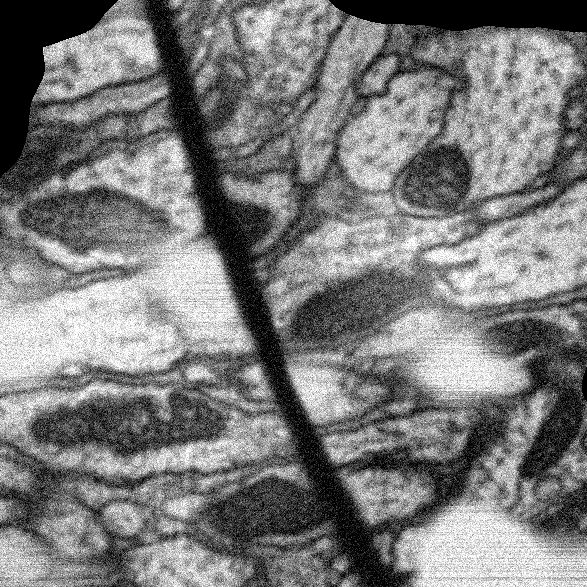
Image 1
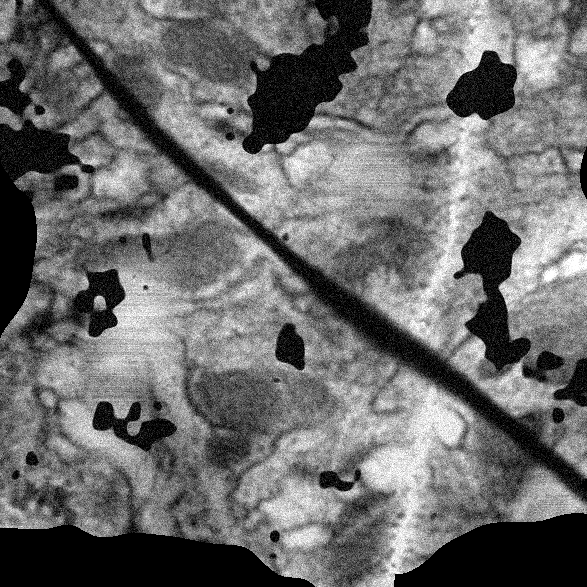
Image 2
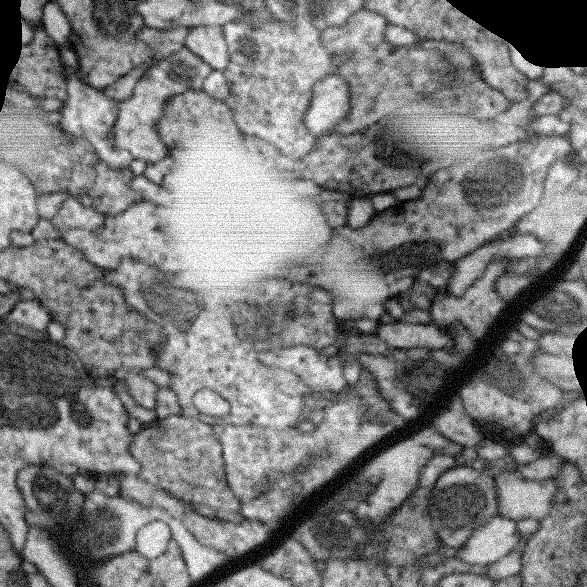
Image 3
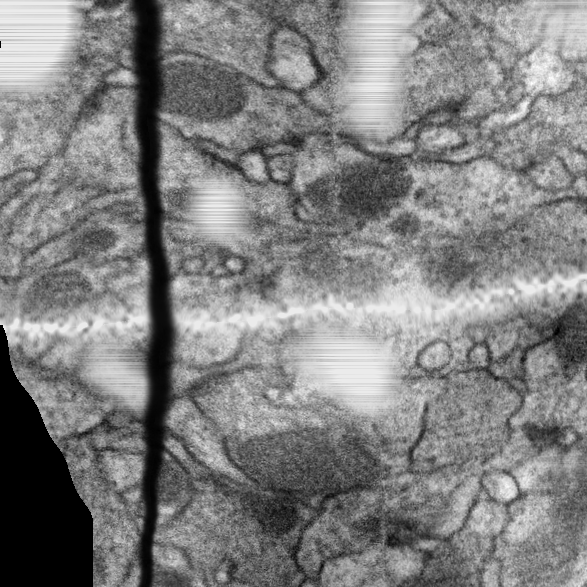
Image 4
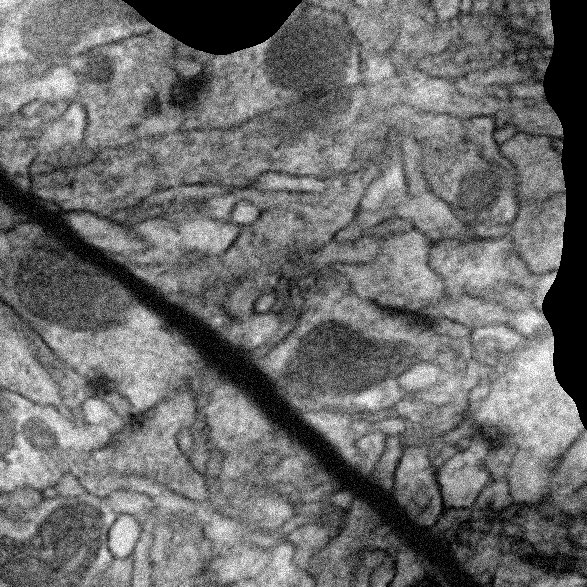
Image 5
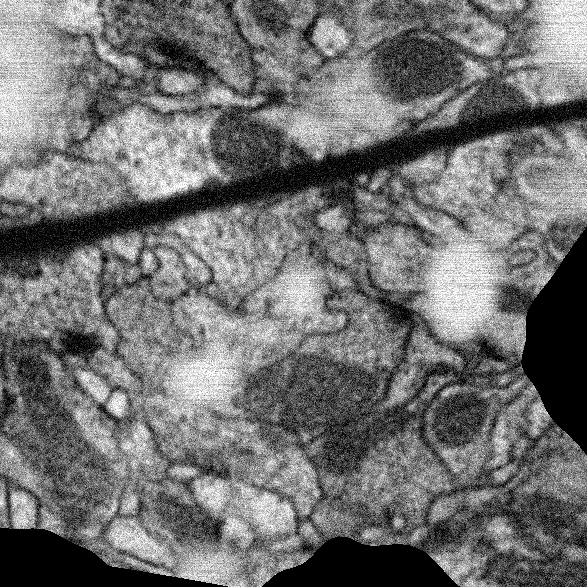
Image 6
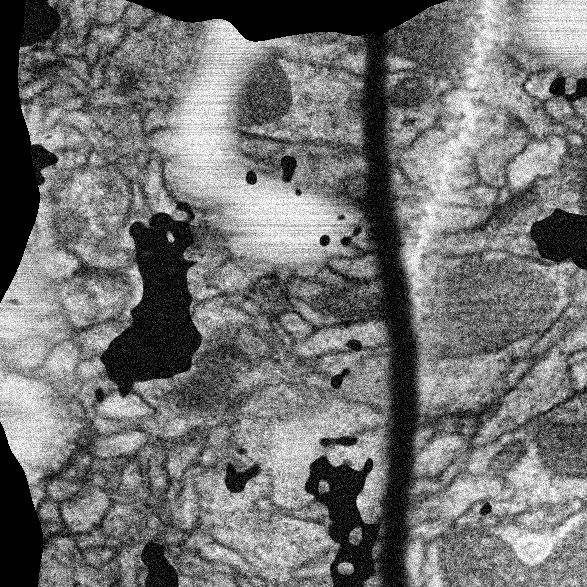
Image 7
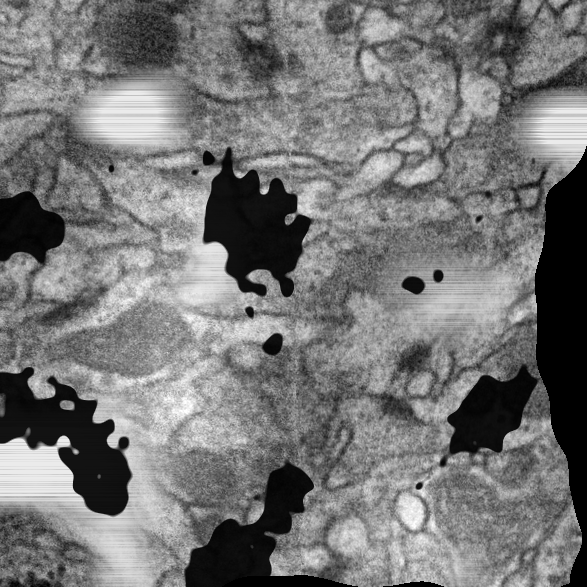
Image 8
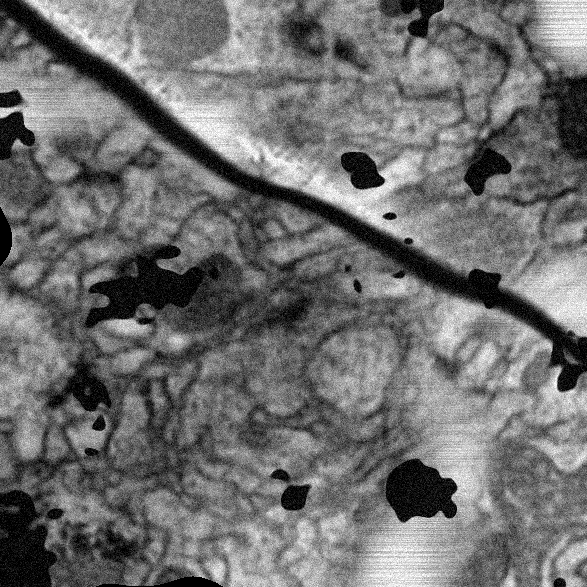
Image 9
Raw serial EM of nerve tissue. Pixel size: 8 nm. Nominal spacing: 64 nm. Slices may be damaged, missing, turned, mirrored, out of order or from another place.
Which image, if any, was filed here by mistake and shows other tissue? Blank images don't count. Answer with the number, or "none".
1

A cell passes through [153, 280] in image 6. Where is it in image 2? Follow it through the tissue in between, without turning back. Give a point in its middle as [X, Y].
[393, 285]

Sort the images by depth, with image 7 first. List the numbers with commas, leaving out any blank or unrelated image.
7, 9, 5, 8, 2, 3, 4, 6

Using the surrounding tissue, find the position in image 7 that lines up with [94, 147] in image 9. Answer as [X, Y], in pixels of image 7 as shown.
[94, 243]

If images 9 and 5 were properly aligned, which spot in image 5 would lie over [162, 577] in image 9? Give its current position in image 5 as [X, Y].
[435, 585]

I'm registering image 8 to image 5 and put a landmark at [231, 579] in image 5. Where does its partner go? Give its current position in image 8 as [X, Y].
[308, 568]

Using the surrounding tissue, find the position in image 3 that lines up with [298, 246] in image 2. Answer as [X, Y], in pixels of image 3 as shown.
[302, 315]

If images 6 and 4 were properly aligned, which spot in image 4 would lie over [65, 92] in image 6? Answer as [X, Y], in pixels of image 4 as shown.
[559, 148]

